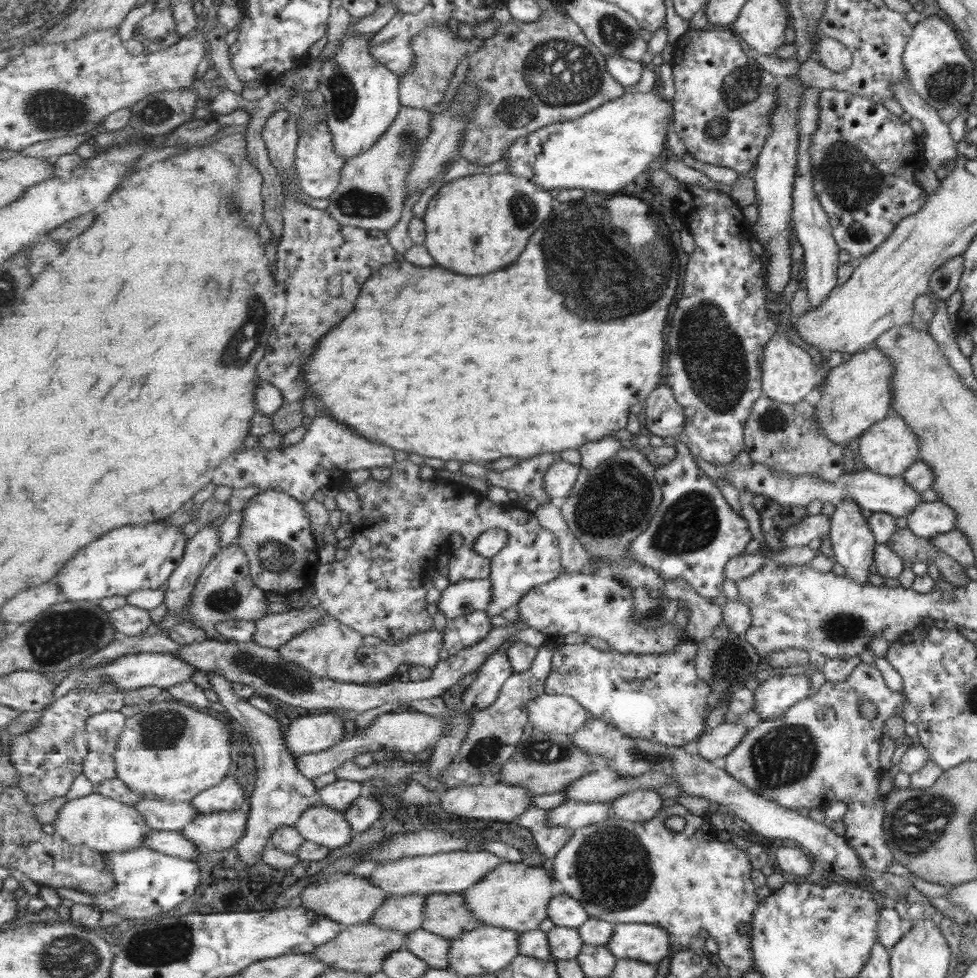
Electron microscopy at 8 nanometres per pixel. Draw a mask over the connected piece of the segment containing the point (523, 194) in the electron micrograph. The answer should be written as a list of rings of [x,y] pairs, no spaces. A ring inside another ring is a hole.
[[[509,171],[496,174],[474,174],[459,177],[432,196],[423,219],[427,225],[425,246],[435,256],[437,264],[459,274],[489,274],[513,264],[525,250],[529,238],[541,228],[554,212],[553,194],[533,181]]]

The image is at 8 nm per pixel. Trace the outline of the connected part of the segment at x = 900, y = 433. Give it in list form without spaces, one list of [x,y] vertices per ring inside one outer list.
[[[890,411],[883,420],[874,422],[866,432],[859,434],[857,455],[863,468],[892,477],[907,470],[919,458],[919,439],[895,411]]]

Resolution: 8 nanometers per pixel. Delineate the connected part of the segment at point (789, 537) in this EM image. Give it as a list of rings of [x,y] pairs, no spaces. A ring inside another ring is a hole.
[[[815,514],[806,518],[795,527],[785,530],[782,535],[782,549],[793,545],[807,545],[814,538],[828,536],[830,530],[830,517],[825,514]]]

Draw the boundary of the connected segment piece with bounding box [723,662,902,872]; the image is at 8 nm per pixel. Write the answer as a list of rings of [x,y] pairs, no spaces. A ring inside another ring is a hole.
[[[860,662],[857,666],[855,666],[855,668],[853,668],[849,675],[845,677],[845,680],[835,682],[825,681],[824,684],[821,684],[817,692],[812,692],[812,694],[809,694],[807,698],[803,698],[803,700],[799,700],[799,702],[796,702],[793,706],[789,706],[783,714],[773,719],[763,721],[753,728],[749,728],[747,732],[745,732],[745,736],[739,740],[739,744],[736,744],[735,748],[729,751],[729,754],[724,756],[725,768],[723,770],[726,771],[727,774],[731,775],[732,778],[742,782],[743,785],[749,788],[749,790],[755,791],[755,794],[767,800],[773,801],[779,804],[780,807],[786,809],[805,812],[810,808],[823,809],[826,804],[830,802],[843,802],[846,806],[846,811],[844,812],[841,821],[844,824],[843,837],[845,837],[845,841],[847,841],[849,846],[853,847],[853,849],[857,851],[857,855],[861,857],[861,861],[863,861],[863,866],[865,866],[865,868],[872,871],[885,872],[887,871],[887,868],[893,864],[893,855],[891,855],[889,847],[885,845],[885,837],[883,837],[884,796],[879,794],[879,780],[882,778],[884,771],[881,771],[879,767],[877,755],[879,754],[879,740],[884,732],[884,721],[887,719],[894,720],[899,717],[901,712],[902,699],[900,693],[900,691],[891,691],[891,689],[887,688],[885,681],[883,681],[883,677],[881,677],[881,673],[879,673],[879,670],[877,670],[873,662],[870,664]],[[862,699],[871,701],[875,705],[875,716],[872,719],[867,719],[859,713],[857,704],[859,703],[859,700]]]

